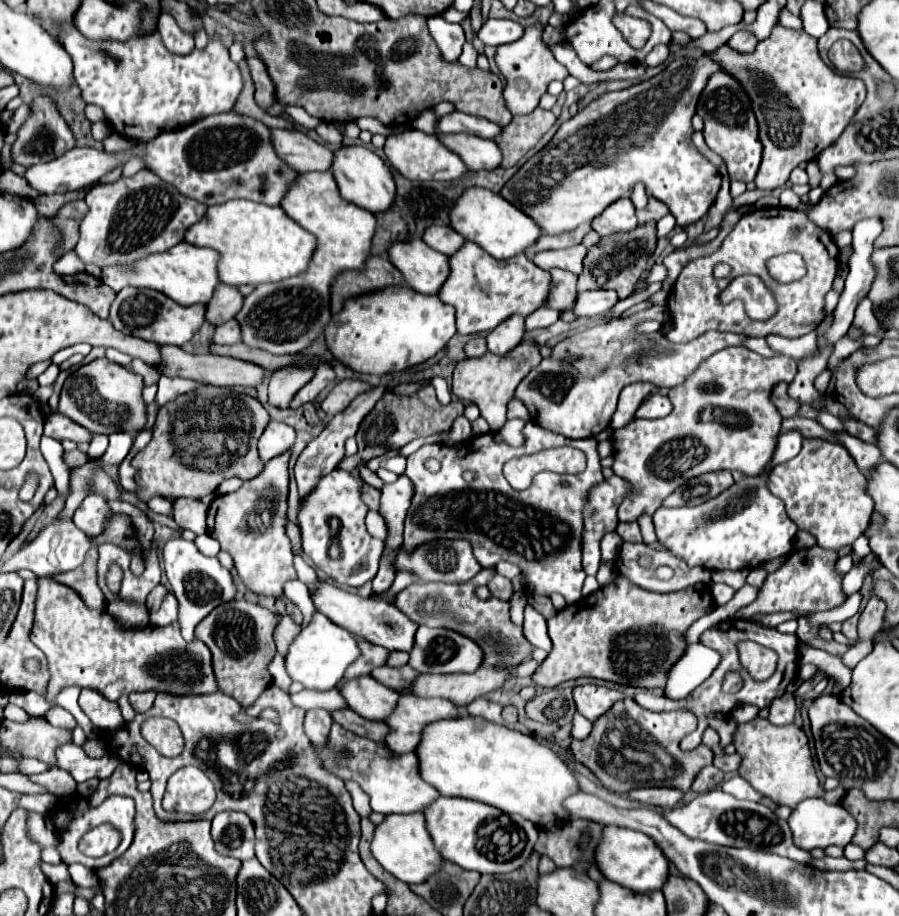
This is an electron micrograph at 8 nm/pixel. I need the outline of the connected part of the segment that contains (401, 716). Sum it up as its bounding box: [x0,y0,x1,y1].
[385,694,461,754]

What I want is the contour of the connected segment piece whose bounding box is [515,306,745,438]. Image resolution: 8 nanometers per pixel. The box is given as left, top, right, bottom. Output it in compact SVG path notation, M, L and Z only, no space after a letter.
M653 306L645 312L633 314L631 318L617 318L609 324L599 324L569 336L567 340L553 346L553 354L543 358L517 386L515 396L521 398L531 414L531 420L547 430L555 430L567 438L589 438L605 428L617 408L619 392L639 380L649 380L659 388L675 388L683 384L707 358L729 346L743 346L741 334L705 332L697 342L673 344L665 336L637 334L633 330L643 320L664 323L669 319L666 307Z

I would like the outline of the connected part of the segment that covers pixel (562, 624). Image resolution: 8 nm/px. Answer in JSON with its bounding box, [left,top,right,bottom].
[533,574,711,688]

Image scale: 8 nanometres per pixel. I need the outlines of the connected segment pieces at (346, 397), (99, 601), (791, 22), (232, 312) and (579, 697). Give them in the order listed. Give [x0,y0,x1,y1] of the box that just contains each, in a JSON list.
[[321,380,371,416],[57,548,105,608],[779,10,803,32],[205,284,243,326],[573,684,627,722]]

